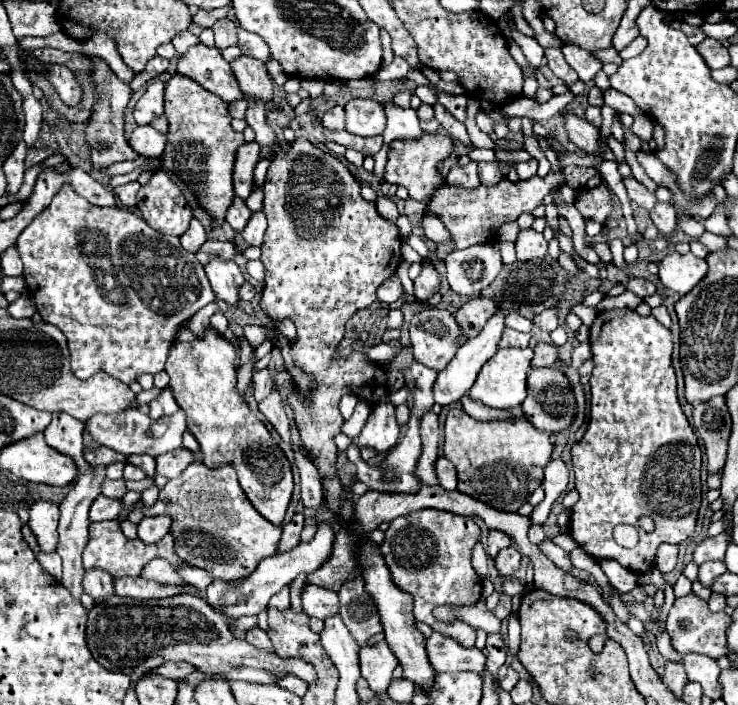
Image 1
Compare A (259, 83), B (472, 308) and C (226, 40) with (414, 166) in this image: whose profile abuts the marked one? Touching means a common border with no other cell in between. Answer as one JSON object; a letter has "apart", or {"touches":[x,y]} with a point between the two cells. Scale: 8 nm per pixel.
{"A":"apart","B":"apart","C":"apart"}

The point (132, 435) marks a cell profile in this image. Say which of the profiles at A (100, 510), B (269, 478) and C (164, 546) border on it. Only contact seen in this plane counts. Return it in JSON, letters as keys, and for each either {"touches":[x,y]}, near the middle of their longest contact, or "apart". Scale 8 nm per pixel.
{"A":"apart","B":{"touches":[185,416]},"C":"apart"}

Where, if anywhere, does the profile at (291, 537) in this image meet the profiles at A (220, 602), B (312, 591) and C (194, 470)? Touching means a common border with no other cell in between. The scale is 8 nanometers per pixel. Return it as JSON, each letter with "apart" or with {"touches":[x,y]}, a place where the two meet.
{"A":{"touches":[290,549]},"B":"apart","C":{"touches":[278,539]}}

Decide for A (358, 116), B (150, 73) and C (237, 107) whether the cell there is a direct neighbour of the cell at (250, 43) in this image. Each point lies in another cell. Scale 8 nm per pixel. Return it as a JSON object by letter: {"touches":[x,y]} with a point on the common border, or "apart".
{"A":"apart","B":"apart","C":"apart"}

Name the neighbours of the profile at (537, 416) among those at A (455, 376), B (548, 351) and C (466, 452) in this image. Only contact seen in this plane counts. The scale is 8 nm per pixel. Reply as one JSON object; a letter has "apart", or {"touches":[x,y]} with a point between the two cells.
{"A":"apart","B":{"touches":[542,367]},"C":{"touches":[533,425]}}

